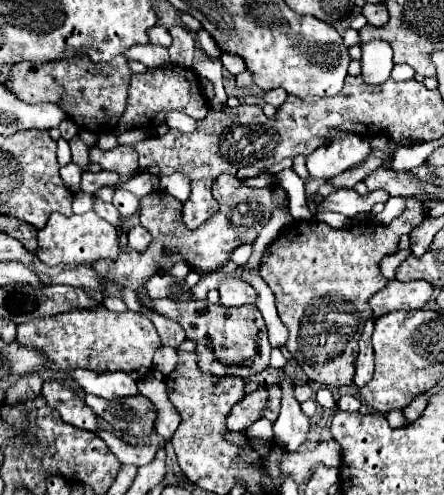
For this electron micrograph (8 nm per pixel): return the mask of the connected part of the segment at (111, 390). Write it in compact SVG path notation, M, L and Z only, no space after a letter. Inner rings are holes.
M77 369L72 371L72 379L84 389L86 394L98 395L104 399L118 399L138 393L136 381L120 371L96 373L96 371Z

